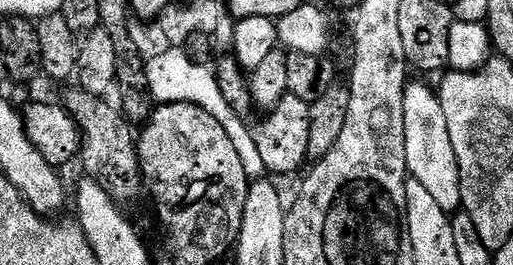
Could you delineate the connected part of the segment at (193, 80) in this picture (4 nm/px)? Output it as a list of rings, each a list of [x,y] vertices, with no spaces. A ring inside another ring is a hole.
[[[168,47],[166,51],[160,56],[153,57],[152,60],[150,57],[145,64],[152,101],[156,105],[196,104],[201,106],[201,110],[213,114],[213,118],[217,118],[217,122],[227,125],[236,137],[243,136],[246,132],[248,135],[249,128],[239,121],[239,116],[235,113],[238,111],[229,102],[225,102],[225,94],[221,94],[218,75],[212,69],[210,72],[209,69],[194,64],[178,47]]]

